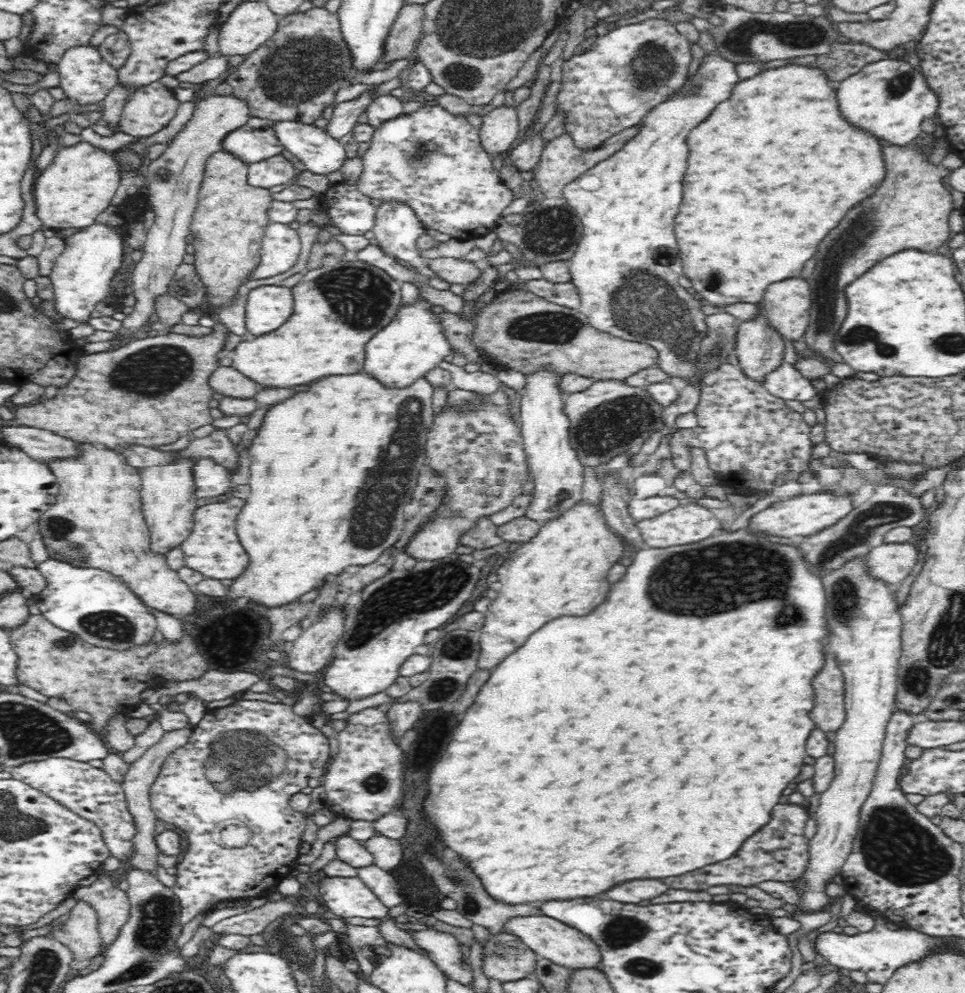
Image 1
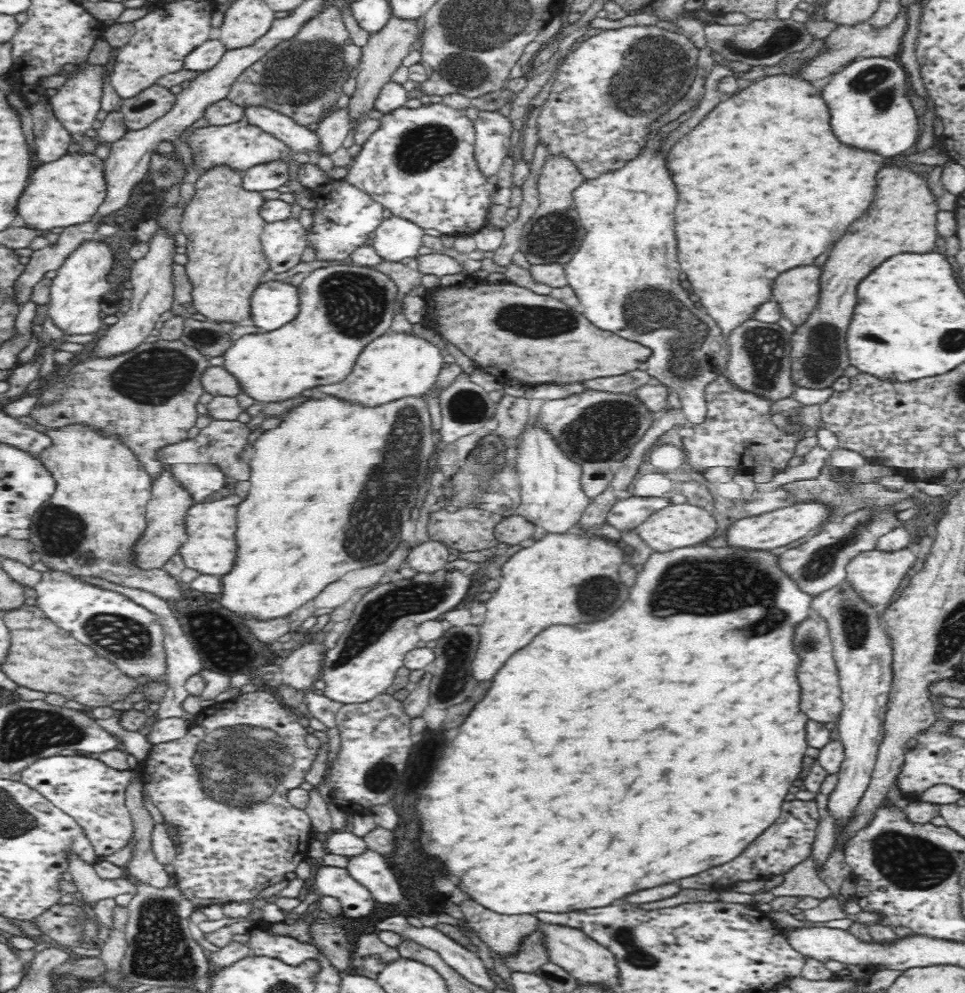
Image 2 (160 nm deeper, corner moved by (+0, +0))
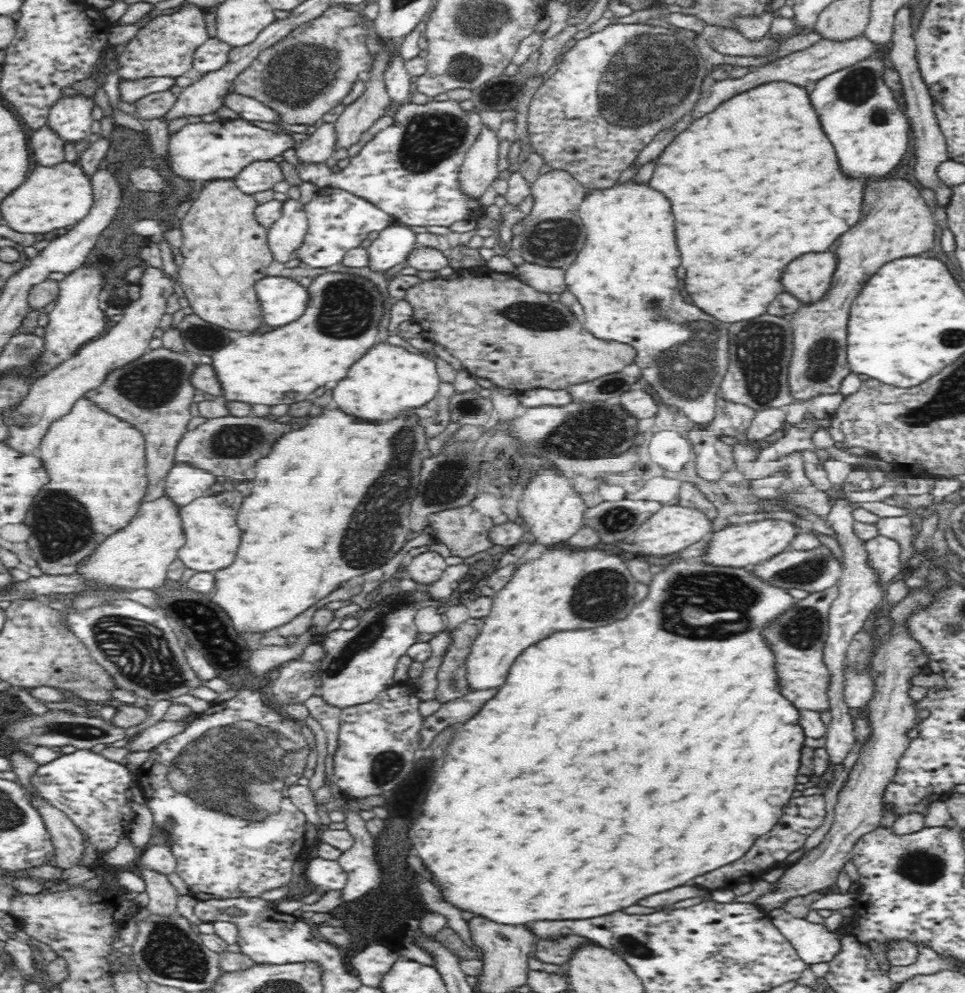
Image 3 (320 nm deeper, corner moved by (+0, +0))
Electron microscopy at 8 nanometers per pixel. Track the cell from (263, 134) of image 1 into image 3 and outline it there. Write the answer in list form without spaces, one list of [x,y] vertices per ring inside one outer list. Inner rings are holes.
[[[242,118],[210,123],[198,120],[198,123],[188,123],[170,134],[166,163],[177,177],[184,180],[233,180],[248,164],[262,159],[272,160],[295,146],[296,141],[290,133],[262,129]]]

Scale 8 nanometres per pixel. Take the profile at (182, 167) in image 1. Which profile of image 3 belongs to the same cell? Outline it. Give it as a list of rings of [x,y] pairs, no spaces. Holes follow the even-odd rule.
[[[152,266],[146,268],[140,284],[142,298],[132,300],[123,308],[122,320],[113,329],[108,329],[101,337],[82,345],[71,359],[39,378],[29,388],[23,401],[9,414],[8,436],[2,440],[4,443],[22,454],[32,455],[39,449],[52,422],[66,416],[77,400],[90,392],[90,389],[98,388],[114,369],[130,364],[150,350],[148,345],[154,338],[154,330],[159,328],[166,314],[168,296],[174,294],[174,284],[164,271]]]

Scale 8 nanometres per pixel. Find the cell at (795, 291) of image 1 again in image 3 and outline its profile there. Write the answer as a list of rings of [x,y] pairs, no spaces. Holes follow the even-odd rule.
[[[830,251],[812,252],[794,260],[786,266],[782,274],[782,286],[794,298],[802,303],[814,303],[820,300],[830,288],[831,278],[837,266],[837,256]]]

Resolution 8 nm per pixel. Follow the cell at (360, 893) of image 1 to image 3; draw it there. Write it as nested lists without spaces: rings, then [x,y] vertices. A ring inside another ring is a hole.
[[[311,858],[304,869],[304,878],[308,886],[321,886],[325,891],[340,890],[347,882],[346,871],[337,860]]]

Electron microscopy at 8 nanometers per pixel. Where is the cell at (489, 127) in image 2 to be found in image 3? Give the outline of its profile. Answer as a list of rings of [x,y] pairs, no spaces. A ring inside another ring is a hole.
[[[484,127],[478,138],[473,142],[470,150],[466,153],[466,158],[462,162],[459,174],[459,184],[461,184],[461,192],[469,194],[473,198],[483,196],[494,180],[499,176],[496,162],[498,162],[498,138],[497,132]]]

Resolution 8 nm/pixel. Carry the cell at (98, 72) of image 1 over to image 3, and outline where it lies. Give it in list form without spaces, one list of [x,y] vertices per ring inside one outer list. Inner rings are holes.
[[[79,94],[58,99],[50,109],[47,125],[64,141],[77,143],[90,136],[94,99]]]

